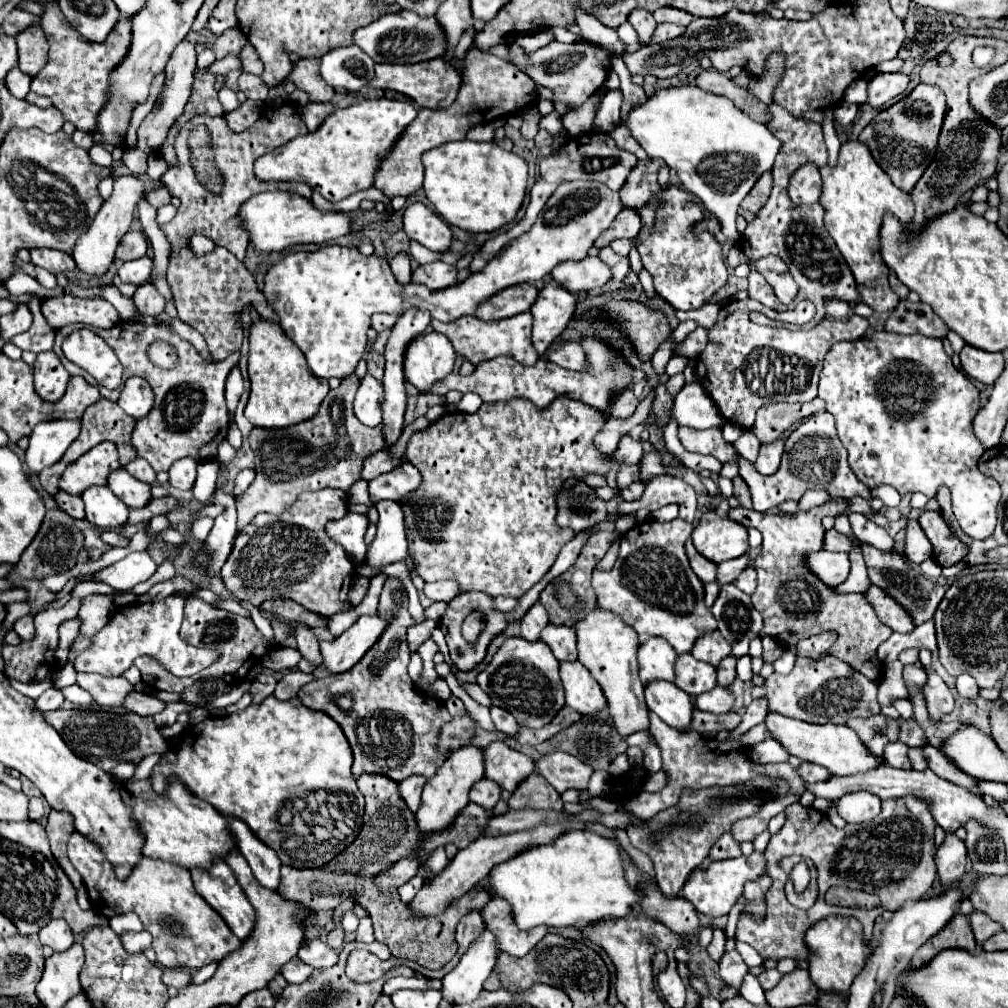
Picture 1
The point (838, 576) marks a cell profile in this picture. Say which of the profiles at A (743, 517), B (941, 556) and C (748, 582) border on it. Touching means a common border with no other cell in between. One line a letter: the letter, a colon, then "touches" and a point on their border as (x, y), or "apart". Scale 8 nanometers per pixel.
A: touches (815, 573)
B: apart
C: apart

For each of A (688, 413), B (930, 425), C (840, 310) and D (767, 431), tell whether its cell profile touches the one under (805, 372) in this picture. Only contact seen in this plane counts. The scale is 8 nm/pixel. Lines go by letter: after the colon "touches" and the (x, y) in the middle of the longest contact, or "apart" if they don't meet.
A: touches (712, 399)
B: touches (823, 361)
C: touches (837, 317)
D: touches (779, 402)

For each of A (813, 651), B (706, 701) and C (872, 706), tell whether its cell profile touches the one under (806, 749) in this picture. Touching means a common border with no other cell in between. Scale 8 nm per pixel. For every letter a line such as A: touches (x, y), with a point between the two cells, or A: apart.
A: apart
B: apart
C: touches (803, 720)

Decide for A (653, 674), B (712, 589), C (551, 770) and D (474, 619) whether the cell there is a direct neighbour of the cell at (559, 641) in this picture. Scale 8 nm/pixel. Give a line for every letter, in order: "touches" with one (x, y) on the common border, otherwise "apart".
A: apart
B: apart
C: apart
D: apart

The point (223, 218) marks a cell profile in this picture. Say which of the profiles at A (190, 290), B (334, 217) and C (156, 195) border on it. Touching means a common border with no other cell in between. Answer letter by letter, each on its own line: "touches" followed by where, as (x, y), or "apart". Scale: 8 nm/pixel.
A: touches (230, 252)
B: touches (260, 193)
C: touches (168, 188)

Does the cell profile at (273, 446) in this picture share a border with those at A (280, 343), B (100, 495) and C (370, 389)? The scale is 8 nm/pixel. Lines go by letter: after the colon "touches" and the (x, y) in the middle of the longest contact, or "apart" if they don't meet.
A: touches (298, 423)
B: apart
C: touches (356, 416)

